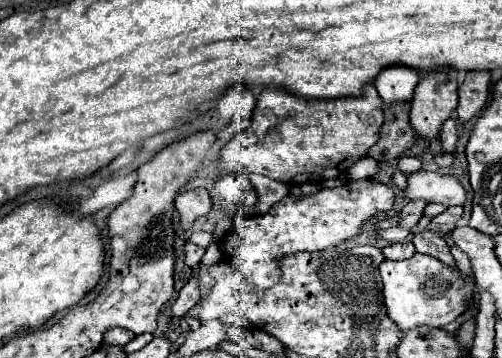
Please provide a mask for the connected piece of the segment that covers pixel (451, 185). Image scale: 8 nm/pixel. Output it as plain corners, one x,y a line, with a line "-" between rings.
416,171
408,175
408,187
404,189
404,195
408,201
426,199
430,203
442,203
446,207
466,203
466,191
460,179
436,171

